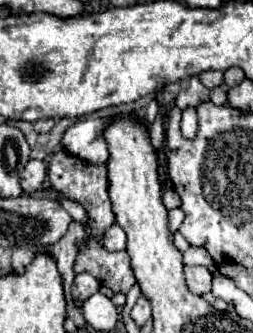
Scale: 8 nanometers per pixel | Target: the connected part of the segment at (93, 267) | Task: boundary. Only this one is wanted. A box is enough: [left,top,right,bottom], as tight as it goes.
[75,242,135,294]

